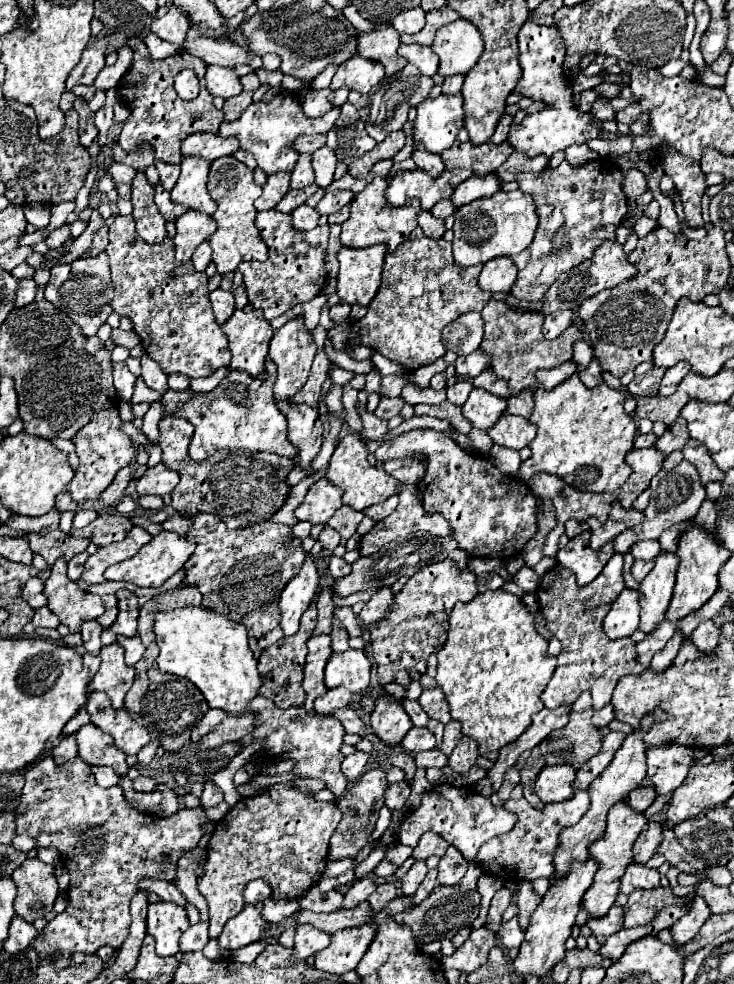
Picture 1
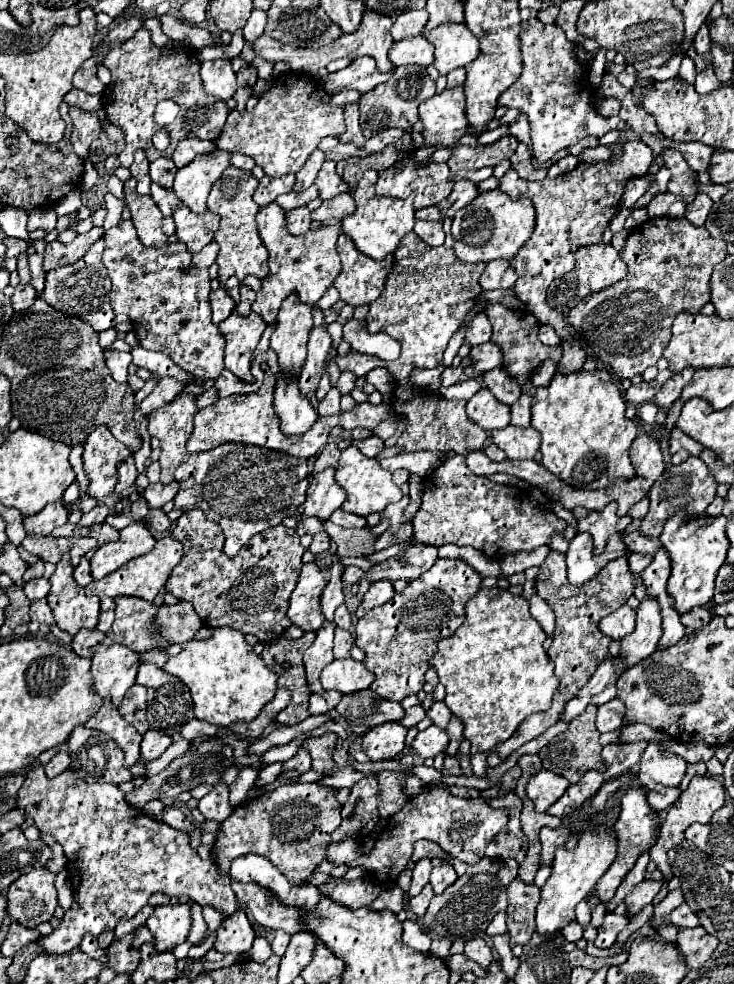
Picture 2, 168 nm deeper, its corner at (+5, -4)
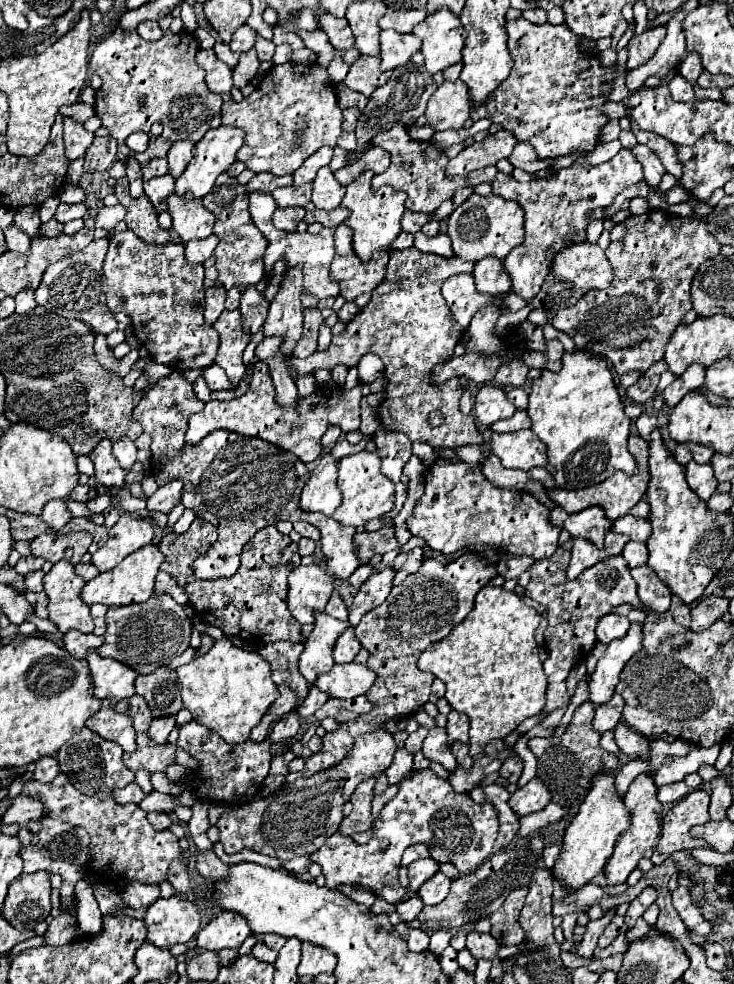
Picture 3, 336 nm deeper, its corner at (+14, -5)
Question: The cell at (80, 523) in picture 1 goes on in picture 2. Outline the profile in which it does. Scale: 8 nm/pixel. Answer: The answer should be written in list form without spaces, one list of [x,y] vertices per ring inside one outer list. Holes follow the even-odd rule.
[[[97,504],[97,506],[95,506],[95,508],[91,510],[91,512],[83,514],[83,518],[79,520],[79,526],[91,526],[91,524],[101,524],[101,522],[105,522],[107,514],[109,514],[107,506],[105,506],[105,504]]]

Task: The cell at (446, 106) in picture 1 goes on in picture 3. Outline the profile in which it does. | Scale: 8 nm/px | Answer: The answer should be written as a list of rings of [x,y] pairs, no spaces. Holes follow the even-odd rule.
[[[444,81],[428,99],[426,123],[436,131],[462,129],[470,117],[470,93],[464,81]]]

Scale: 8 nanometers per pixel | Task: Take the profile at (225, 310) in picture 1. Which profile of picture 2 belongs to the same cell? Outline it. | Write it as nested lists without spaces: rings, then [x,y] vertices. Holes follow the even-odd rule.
[[[217,288],[209,294],[211,300],[211,312],[213,312],[213,324],[221,324],[233,310],[235,310],[235,302],[231,300],[231,296],[225,292],[225,288]]]

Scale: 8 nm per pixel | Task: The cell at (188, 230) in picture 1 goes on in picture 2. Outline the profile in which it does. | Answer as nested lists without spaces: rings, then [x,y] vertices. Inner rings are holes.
[[[179,204],[173,212],[173,220],[177,226],[177,238],[187,246],[191,254],[203,250],[213,240],[213,234],[219,228],[219,216],[213,212],[193,214],[185,204]]]

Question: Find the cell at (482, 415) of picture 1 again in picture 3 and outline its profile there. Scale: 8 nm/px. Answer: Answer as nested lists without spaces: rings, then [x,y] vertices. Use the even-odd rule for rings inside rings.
[[[484,385],[476,395],[474,413],[476,413],[476,419],[484,425],[492,425],[498,419],[508,419],[514,415],[514,411],[516,407],[508,401],[506,391],[502,387]]]

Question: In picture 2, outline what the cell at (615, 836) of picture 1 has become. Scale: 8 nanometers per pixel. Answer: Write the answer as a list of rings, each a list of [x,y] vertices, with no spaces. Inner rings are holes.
[[[633,786],[621,798],[621,812],[619,812],[617,822],[613,824],[613,832],[615,832],[615,838],[617,838],[617,858],[609,866],[609,870],[597,880],[597,886],[595,886],[595,896],[603,904],[607,904],[615,896],[617,886],[621,884],[623,876],[633,868],[633,864],[639,858],[639,854],[651,850],[651,846],[657,840],[657,834],[659,834],[659,818],[657,818],[657,812],[653,812],[649,808],[649,804],[645,800],[645,794],[647,792],[641,786]]]

